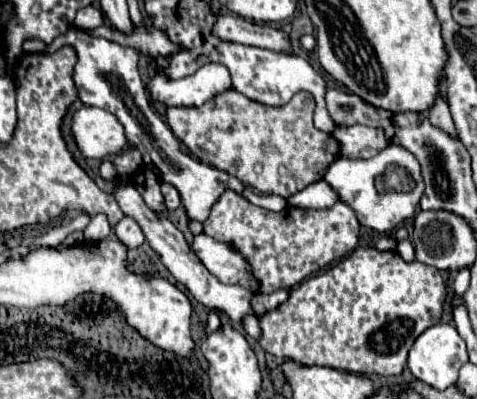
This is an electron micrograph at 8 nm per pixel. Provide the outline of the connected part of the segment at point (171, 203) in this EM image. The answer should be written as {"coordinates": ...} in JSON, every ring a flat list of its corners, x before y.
{"coordinates":[[163,183,163,185,161,185,161,193,163,193,163,197,165,197,165,207,167,207,167,211,175,211,175,209,181,205,179,193,177,193,177,189,175,189,171,183]]}

